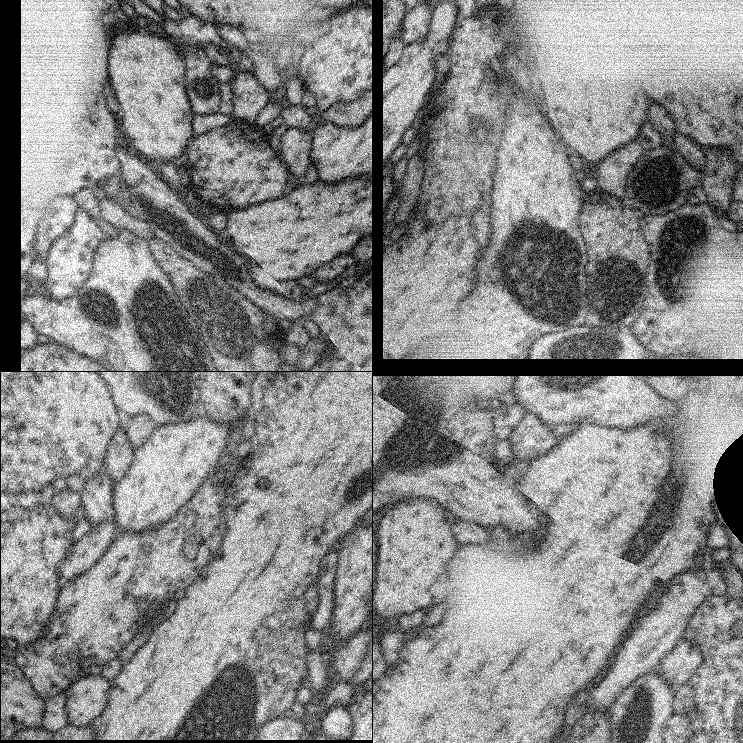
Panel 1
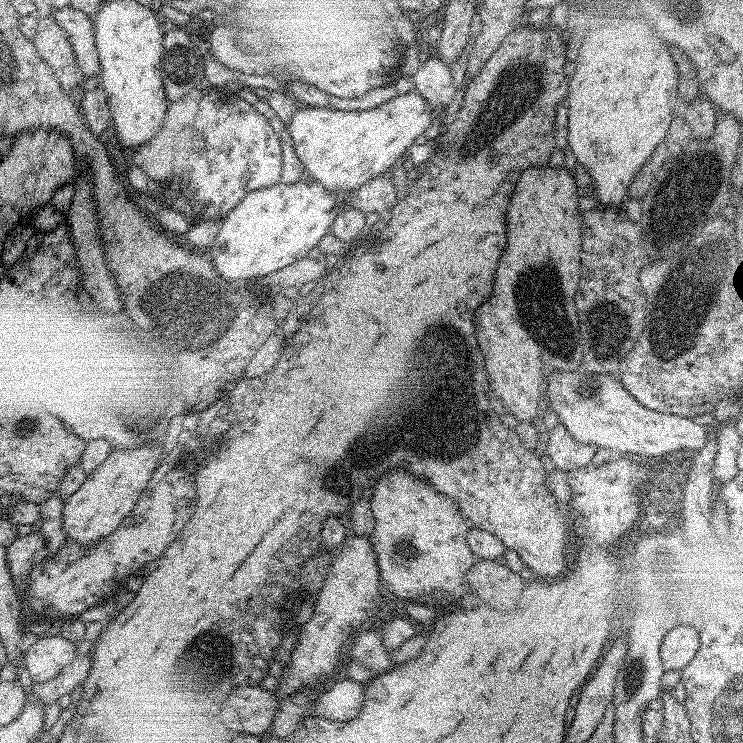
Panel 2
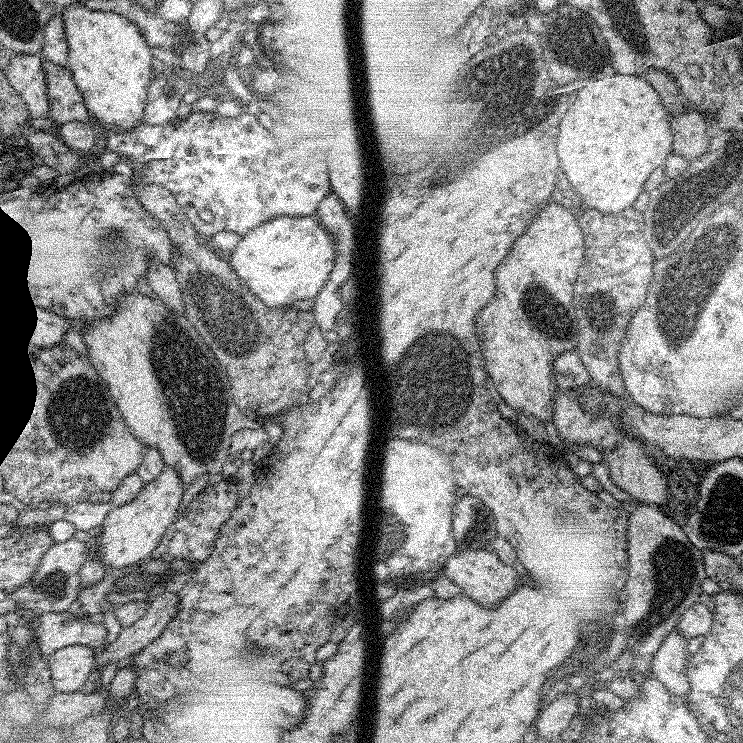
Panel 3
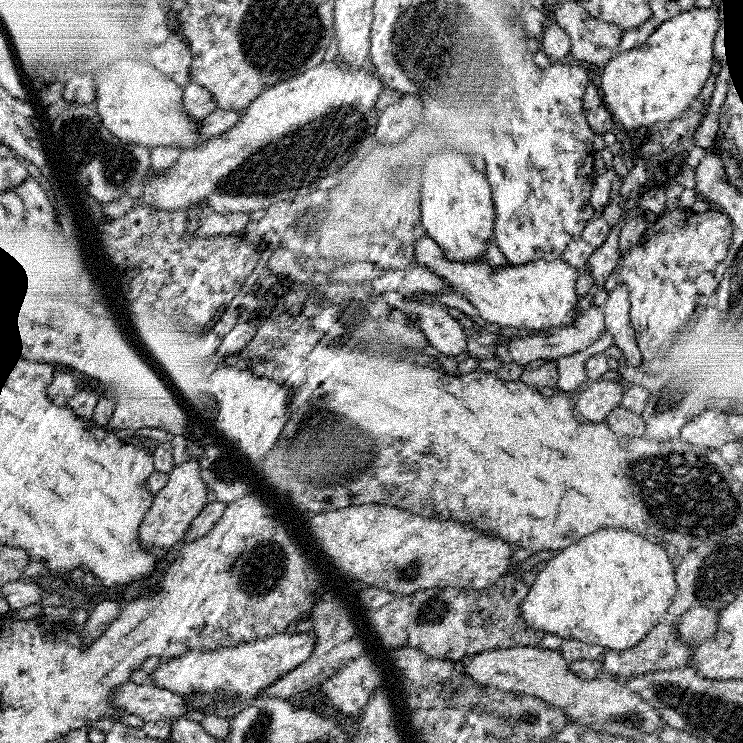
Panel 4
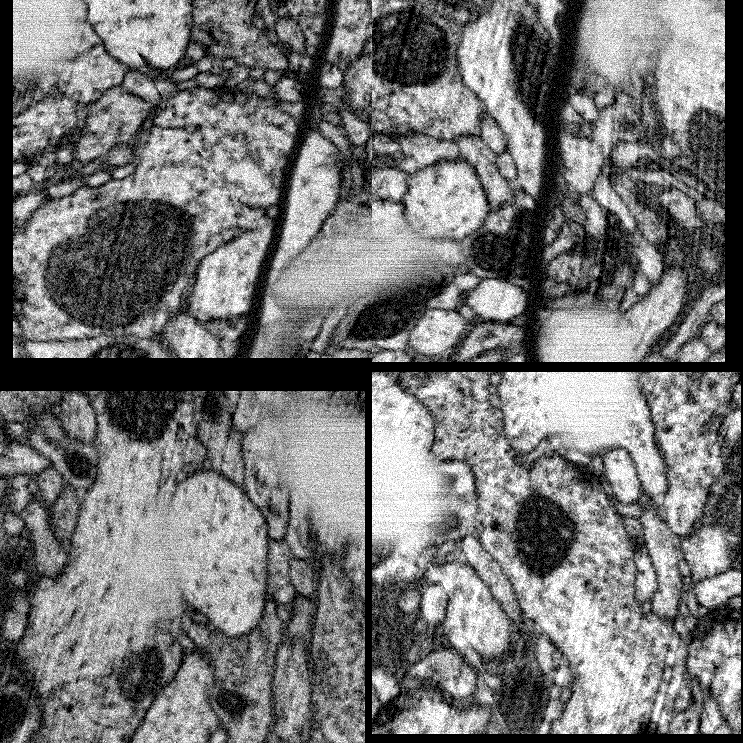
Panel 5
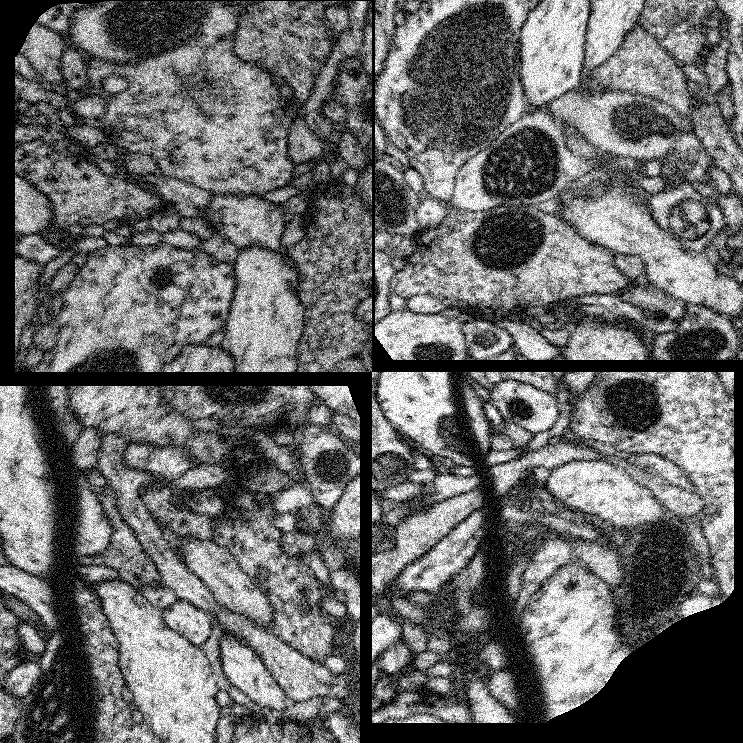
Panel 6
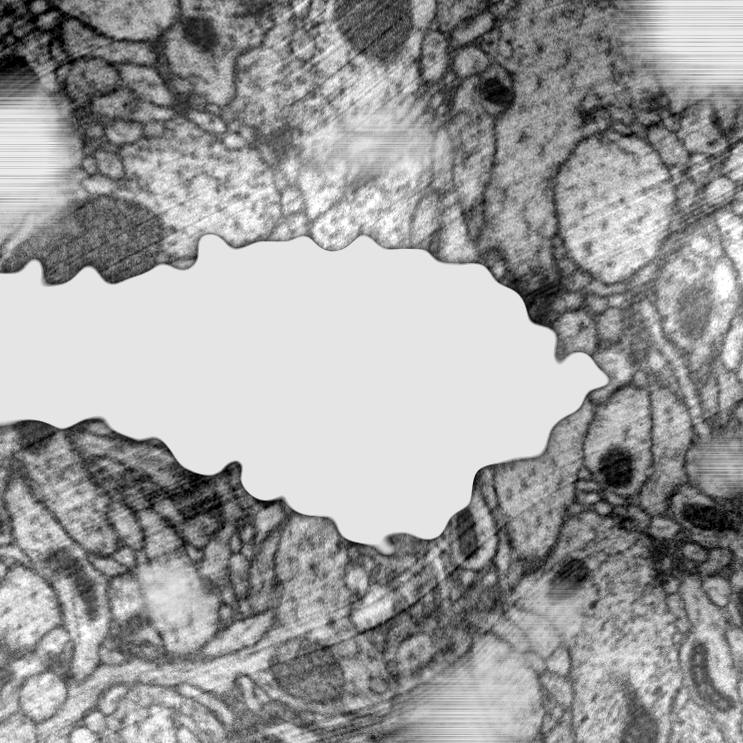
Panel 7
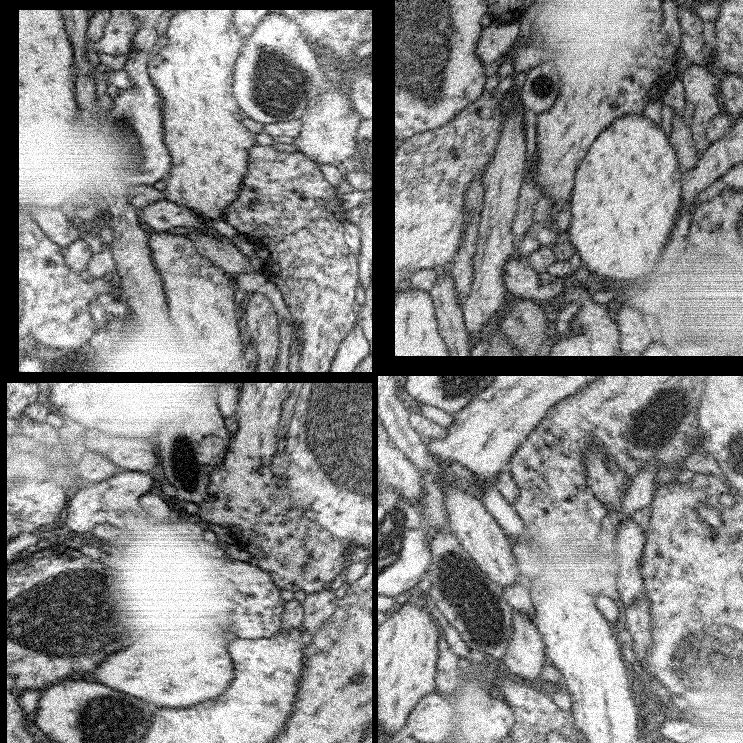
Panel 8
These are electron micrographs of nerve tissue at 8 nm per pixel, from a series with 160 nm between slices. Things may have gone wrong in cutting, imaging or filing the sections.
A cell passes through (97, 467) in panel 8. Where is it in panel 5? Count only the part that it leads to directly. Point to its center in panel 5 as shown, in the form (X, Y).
(113, 120)

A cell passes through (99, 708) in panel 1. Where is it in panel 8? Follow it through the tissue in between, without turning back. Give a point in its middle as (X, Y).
(431, 721)

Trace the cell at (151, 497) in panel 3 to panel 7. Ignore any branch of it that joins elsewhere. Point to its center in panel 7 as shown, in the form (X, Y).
(26, 606)

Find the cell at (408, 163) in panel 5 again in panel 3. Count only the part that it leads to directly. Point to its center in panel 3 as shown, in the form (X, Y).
(88, 516)

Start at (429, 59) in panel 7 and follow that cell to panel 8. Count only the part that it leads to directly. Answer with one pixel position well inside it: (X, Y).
(495, 40)

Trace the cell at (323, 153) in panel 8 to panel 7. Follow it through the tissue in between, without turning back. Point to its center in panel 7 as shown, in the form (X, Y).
(673, 436)

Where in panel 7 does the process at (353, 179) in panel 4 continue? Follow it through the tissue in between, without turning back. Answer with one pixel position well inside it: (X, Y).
(313, 658)

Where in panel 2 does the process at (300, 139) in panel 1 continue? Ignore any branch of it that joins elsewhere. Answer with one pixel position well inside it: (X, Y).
(293, 170)

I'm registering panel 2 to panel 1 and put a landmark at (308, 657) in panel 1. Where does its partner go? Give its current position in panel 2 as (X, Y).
(304, 636)

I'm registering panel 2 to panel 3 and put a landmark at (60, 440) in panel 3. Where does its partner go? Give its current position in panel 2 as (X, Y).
(0, 457)

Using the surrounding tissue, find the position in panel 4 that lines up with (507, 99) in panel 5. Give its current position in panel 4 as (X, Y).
(234, 147)

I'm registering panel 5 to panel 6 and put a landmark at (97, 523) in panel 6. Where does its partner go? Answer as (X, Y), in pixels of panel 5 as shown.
(251, 622)

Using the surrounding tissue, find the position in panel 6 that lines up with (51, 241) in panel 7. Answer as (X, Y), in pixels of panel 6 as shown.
(420, 85)

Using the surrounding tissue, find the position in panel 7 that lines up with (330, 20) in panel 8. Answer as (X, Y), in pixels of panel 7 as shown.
(676, 379)

